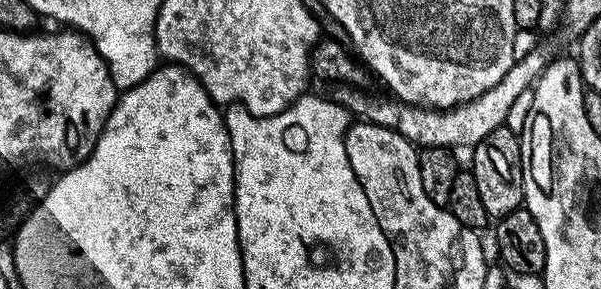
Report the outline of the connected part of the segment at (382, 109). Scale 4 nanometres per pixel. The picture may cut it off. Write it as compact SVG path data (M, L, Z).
M539 42L531 54L524 58L514 60L513 65L479 98L468 100L466 104L456 104L453 108L422 108L419 104L406 104L405 101L397 99L392 94L376 96L365 88L354 88L352 84L339 84L332 89L331 98L339 106L343 106L349 112L350 117L366 124L383 126L395 130L403 138L410 140L418 149L422 148L447 148L458 150L457 148L472 149L474 144L478 144L491 130L502 127L511 114L511 106L519 99L519 94L523 90L532 88L537 83L537 79L543 74L543 70L553 61L555 52L549 44Z

